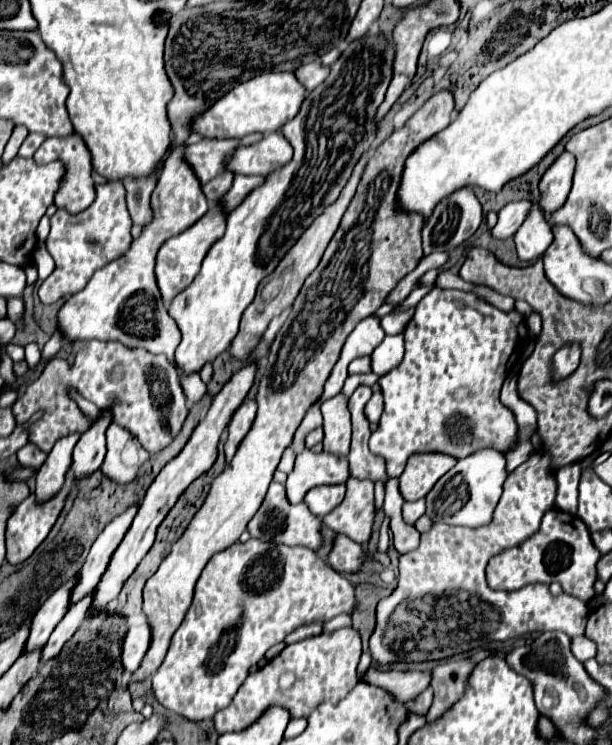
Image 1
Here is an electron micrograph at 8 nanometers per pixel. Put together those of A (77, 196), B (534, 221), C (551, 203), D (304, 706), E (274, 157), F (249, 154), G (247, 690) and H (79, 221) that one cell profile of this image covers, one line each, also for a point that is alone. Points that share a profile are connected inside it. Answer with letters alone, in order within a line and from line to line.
A
B
C
D G
E F
H

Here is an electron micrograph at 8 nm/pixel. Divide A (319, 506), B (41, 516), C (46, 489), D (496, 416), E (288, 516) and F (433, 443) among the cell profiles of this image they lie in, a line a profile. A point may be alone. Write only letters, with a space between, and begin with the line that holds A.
A
B
C
D F
E

